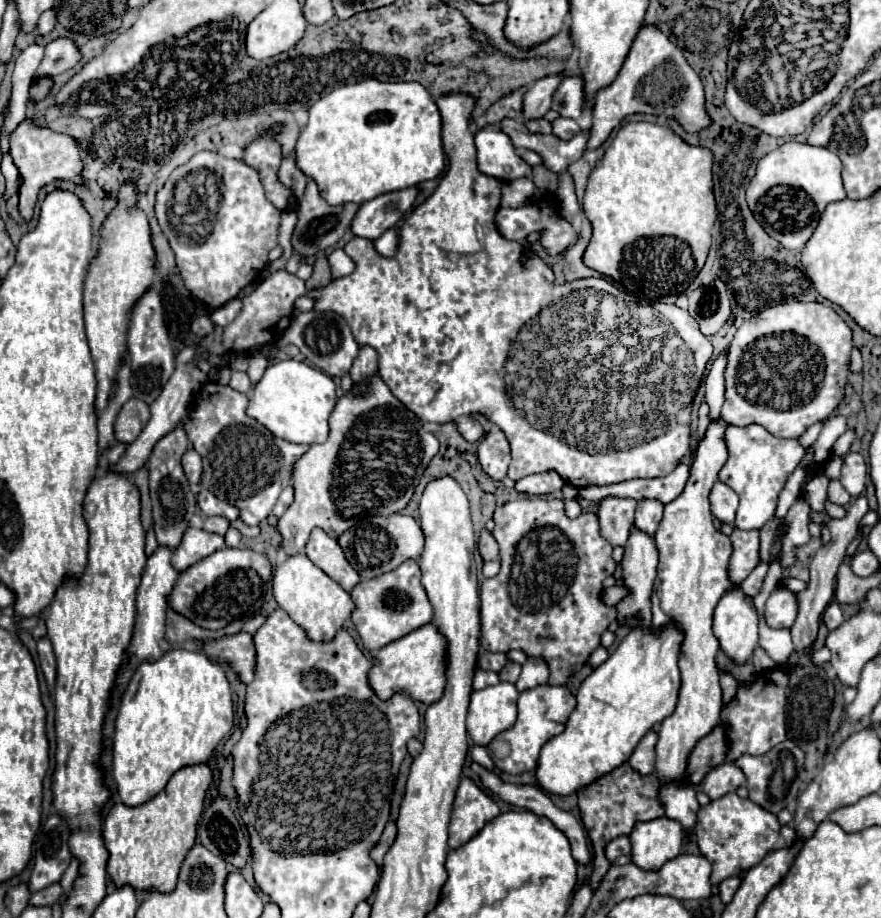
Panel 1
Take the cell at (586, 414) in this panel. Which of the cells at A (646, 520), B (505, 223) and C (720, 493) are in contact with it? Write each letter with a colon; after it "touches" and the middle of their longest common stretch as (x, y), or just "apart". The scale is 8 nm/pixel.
A: apart
B: touches (500, 232)
C: apart

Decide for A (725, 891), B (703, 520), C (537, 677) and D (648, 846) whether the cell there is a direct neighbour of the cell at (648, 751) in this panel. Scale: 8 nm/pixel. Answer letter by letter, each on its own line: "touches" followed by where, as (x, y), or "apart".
A: apart
B: touches (655, 753)
C: apart
D: apart

